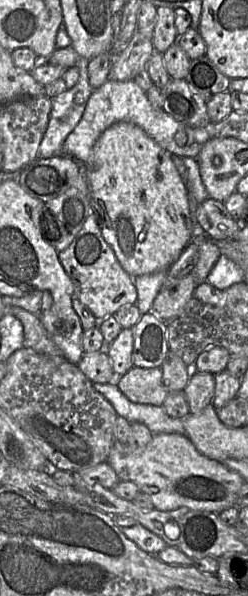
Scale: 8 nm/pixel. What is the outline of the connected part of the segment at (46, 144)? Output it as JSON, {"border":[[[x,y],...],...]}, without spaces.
{"border":[[[78,57],[79,79],[70,89],[51,98],[52,108],[48,126],[38,148],[38,158],[66,154],[79,163],[86,163],[99,136],[112,124],[127,121],[141,127],[158,145],[170,154],[196,158],[210,134],[203,127],[193,127],[177,121],[164,110],[156,110],[145,91],[134,81],[117,81],[108,78],[96,89],[89,84],[88,63],[90,59]]]}

